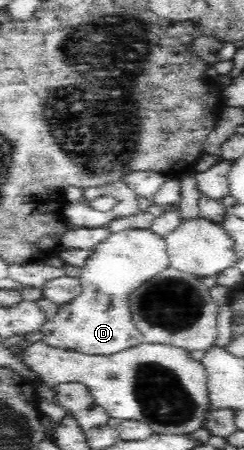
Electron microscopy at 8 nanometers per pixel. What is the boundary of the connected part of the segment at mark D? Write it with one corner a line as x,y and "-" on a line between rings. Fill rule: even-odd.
129,228
122,232
115,232
103,243
93,249
86,262
81,266
81,286
83,292
75,300
58,306
57,314
47,320
41,328
43,341
55,347
71,349
92,355
110,355
121,352
126,348
131,348
141,344
144,340
143,334
133,322
133,313
130,307
130,295
143,286
145,282
155,278
159,272
163,272
170,267
166,243
162,237
152,232
152,230
135,230

